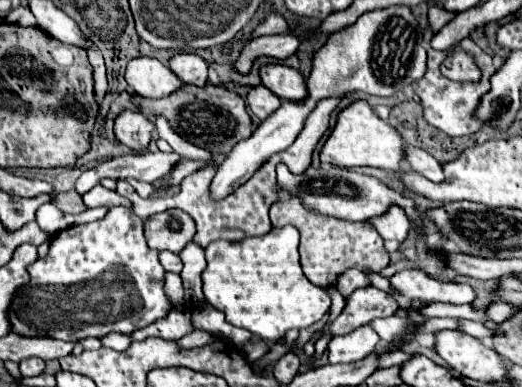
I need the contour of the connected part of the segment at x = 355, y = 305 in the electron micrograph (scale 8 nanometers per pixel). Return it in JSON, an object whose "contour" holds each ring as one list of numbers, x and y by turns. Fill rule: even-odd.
{"contour":[[377,287,357,289,347,299,343,313,331,321,329,333,333,337,347,335,357,327,371,323,373,319,395,315,397,309,399,309,399,303,391,295,387,295,385,291,381,291]]}

